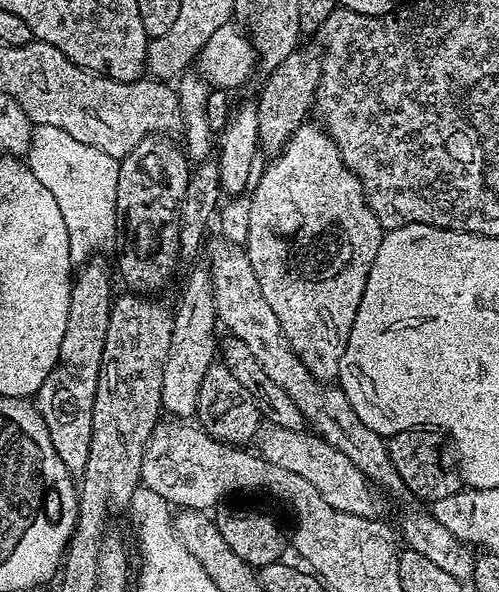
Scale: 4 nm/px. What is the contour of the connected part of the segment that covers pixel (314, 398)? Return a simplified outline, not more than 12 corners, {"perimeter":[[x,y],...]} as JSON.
{"perimeter":[[206,243],[216,319],[314,433],[388,495],[409,491],[384,435],[315,378],[246,249]]}

